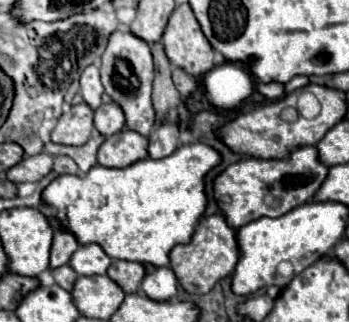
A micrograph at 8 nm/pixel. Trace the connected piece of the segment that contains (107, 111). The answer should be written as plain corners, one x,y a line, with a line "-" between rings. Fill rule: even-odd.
110,102
110,104
102,104
96,112
94,112
94,126
102,136
112,136
120,130
124,130
124,112
120,110
118,104

